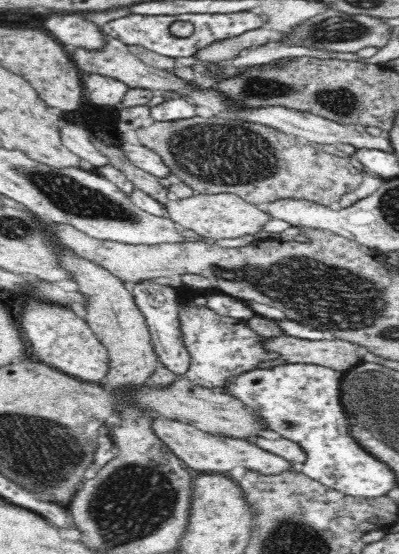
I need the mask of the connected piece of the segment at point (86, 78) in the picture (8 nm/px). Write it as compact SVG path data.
M81 74L83 78L83 100L97 106L114 106L120 104L123 95L129 90L126 84L109 76L100 74Z

